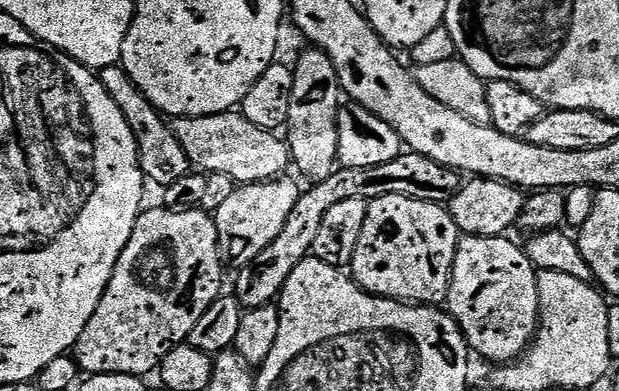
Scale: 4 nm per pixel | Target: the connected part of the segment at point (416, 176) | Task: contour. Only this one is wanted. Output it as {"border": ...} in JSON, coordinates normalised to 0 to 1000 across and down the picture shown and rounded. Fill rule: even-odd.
{"border":[[[667,386],[649,391],[637,402],[637,412],[624,412],[617,422],[591,422],[591,432],[549,427],[538,448],[527,453],[527,463],[506,468],[486,494],[468,555],[462,555],[462,575],[456,575],[456,596],[449,596],[449,606],[443,606],[443,616],[436,616],[436,627],[430,627],[430,637],[423,637],[407,673],[386,685],[378,762],[394,790],[446,775],[454,739],[462,729],[462,708],[475,698],[475,678],[499,660],[520,555],[535,529],[546,524],[546,514],[567,514],[572,504],[599,514],[635,499],[722,524],[733,494],[740,494],[745,465],[745,440],[708,422],[708,412],[695,412],[695,402],[682,402]]]}

